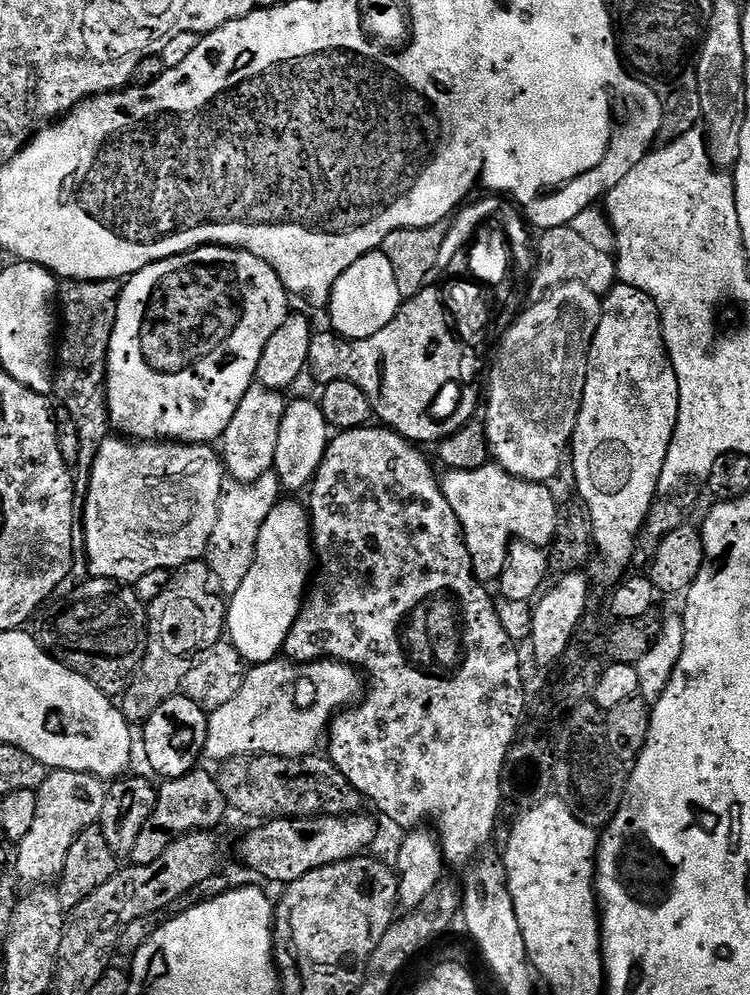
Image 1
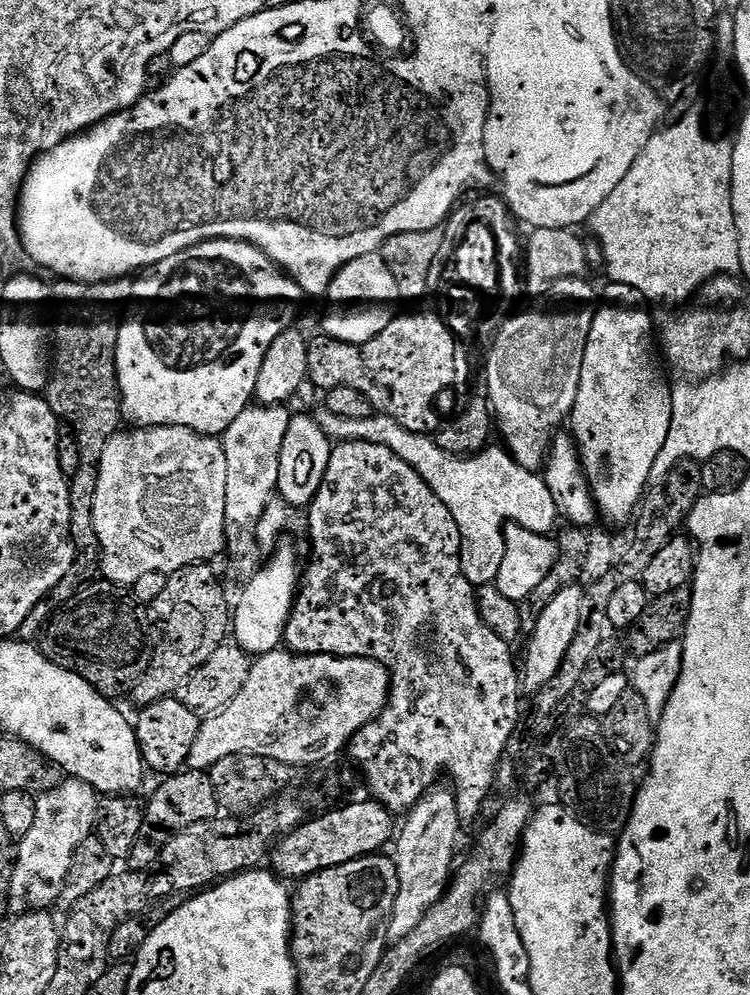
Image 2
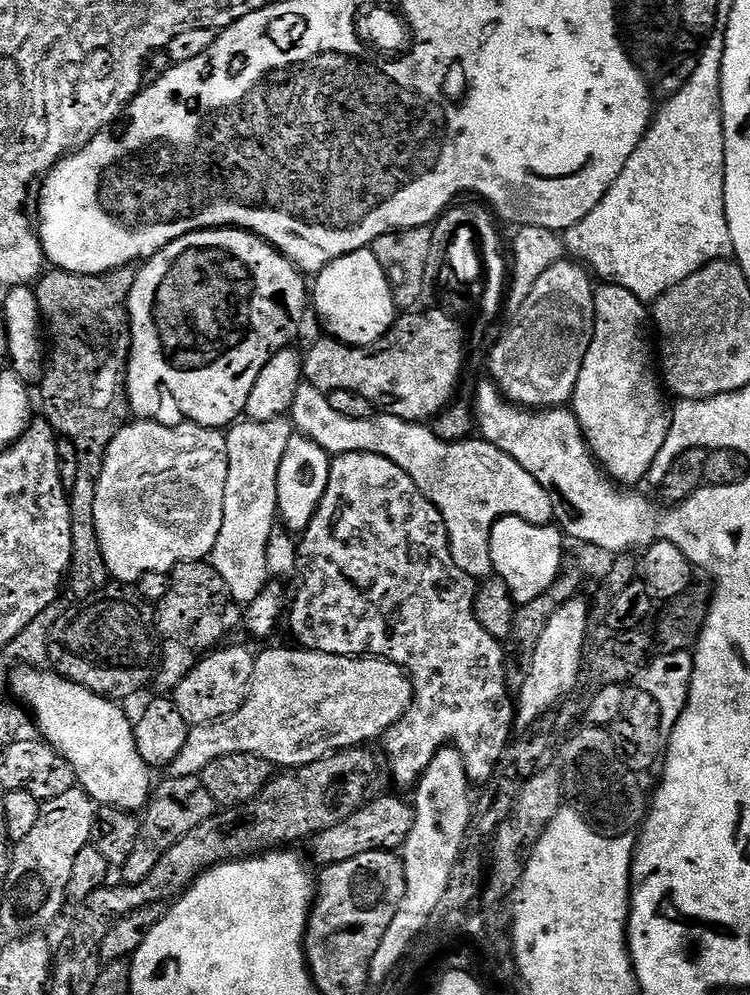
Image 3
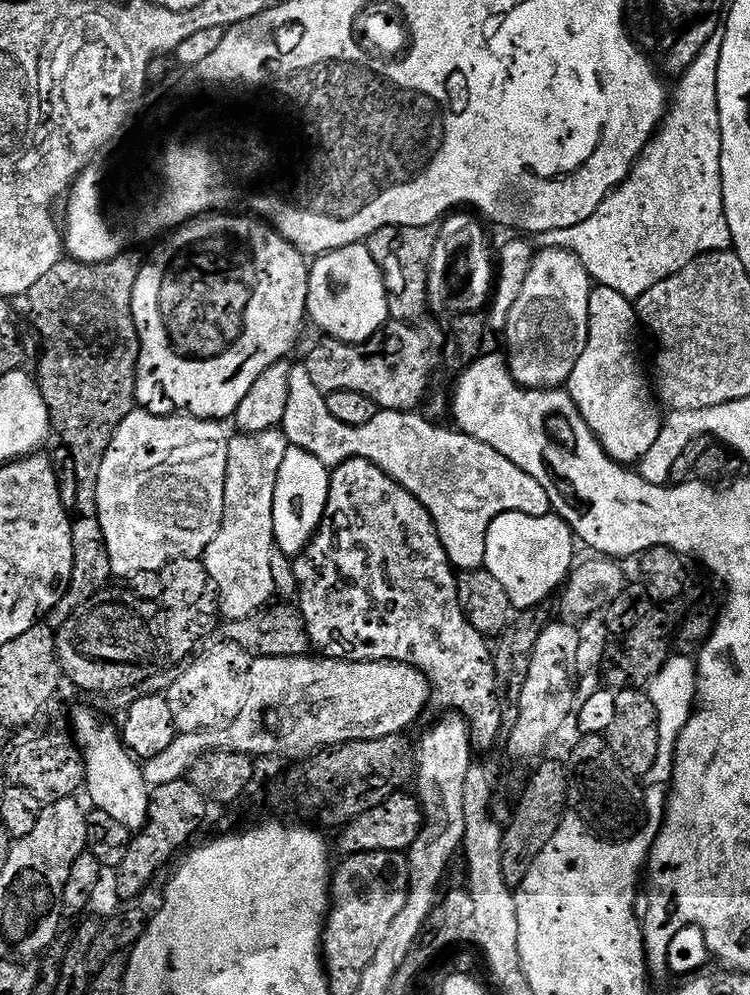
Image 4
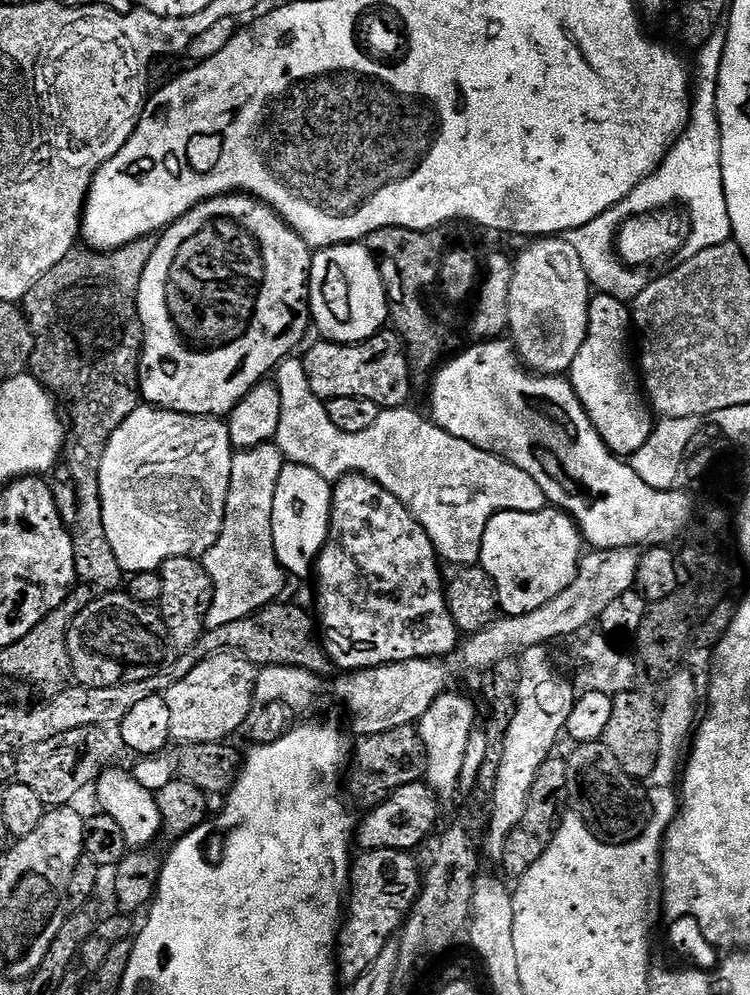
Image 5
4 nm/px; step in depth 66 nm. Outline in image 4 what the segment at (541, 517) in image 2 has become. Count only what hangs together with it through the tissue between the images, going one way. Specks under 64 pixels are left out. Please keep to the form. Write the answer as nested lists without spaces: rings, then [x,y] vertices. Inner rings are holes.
[[[298,362],[292,364],[292,370],[290,374],[290,398],[286,401],[286,414],[284,415],[284,422],[282,425],[282,431],[284,433],[285,438],[287,438],[289,445],[294,448],[301,448],[302,450],[309,452],[314,456],[314,458],[318,458],[318,462],[322,462],[323,464],[329,466],[335,466],[341,464],[342,462],[346,462],[347,460],[368,460],[371,464],[376,464],[387,476],[390,478],[394,478],[397,480],[403,488],[406,490],[410,490],[410,494],[414,494],[414,498],[418,498],[418,502],[422,502],[422,506],[426,506],[426,510],[430,514],[430,518],[434,522],[434,526],[438,530],[438,538],[442,538],[442,546],[446,550],[446,554],[448,555],[448,561],[452,563],[452,567],[459,570],[461,573],[467,574],[469,572],[475,572],[477,570],[484,568],[484,559],[486,558],[486,534],[490,530],[490,522],[494,522],[494,518],[498,518],[502,514],[506,514],[507,512],[521,512],[522,514],[530,514],[531,516],[546,516],[552,512],[552,503],[550,502],[550,498],[546,498],[546,490],[542,490],[542,486],[538,486],[538,482],[534,482],[534,478],[530,478],[530,474],[526,474],[526,470],[518,470],[518,466],[514,466],[514,462],[510,462],[510,458],[502,458],[502,454],[498,454],[498,450],[494,450],[490,446],[486,446],[482,442],[478,442],[474,438],[470,438],[466,433],[461,432],[459,430],[451,430],[452,432],[447,432],[446,429],[440,428],[444,426],[437,426],[433,421],[425,418],[423,415],[417,414],[415,411],[410,412],[386,412],[383,410],[377,411],[376,417],[374,418],[374,422],[366,422],[366,426],[358,426],[355,428],[354,426],[346,426],[342,422],[338,422],[338,418],[334,418],[334,414],[330,414],[330,406],[326,406],[326,395],[318,390],[318,386],[314,386],[313,380],[310,378],[310,374],[308,373],[308,365],[307,363]]]

